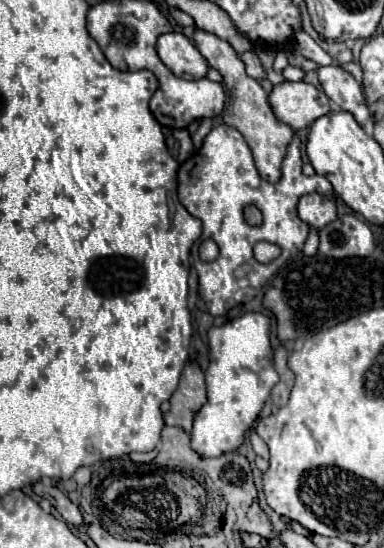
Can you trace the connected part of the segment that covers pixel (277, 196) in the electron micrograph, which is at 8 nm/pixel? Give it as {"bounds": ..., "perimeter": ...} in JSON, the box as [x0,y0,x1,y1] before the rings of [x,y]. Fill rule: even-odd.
{"bounds":[179,126,335,316],"perimeter":[[[215,126],[203,146],[195,152],[195,156],[187,158],[179,168],[179,202],[187,208],[187,212],[203,222],[201,240],[215,240],[219,246],[219,256],[213,262],[201,262],[195,242],[193,254],[193,268],[199,276],[199,294],[207,304],[211,316],[225,316],[229,308],[243,304],[257,296],[257,292],[267,284],[267,280],[281,268],[289,258],[297,256],[303,250],[303,242],[309,234],[309,226],[299,220],[297,216],[297,202],[301,196],[309,192],[321,192],[323,196],[335,196],[333,186],[323,176],[303,176],[301,172],[301,140],[295,134],[287,154],[281,164],[281,180],[271,184],[263,180],[253,164],[253,156],[249,146],[245,144],[243,136],[227,126]],[[255,204],[263,212],[261,226],[249,226],[243,220],[243,206]],[[261,240],[277,244],[283,248],[281,256],[271,264],[259,264],[253,258],[253,246]]]}

